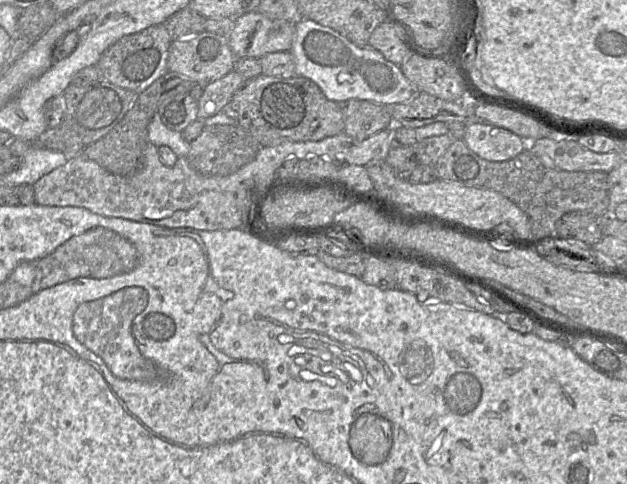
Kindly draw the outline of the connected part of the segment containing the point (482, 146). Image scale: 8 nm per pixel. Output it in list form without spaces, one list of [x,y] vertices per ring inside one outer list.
[[[477,121],[465,124],[464,142],[471,151],[485,160],[510,160],[526,149],[526,140],[510,130]]]

